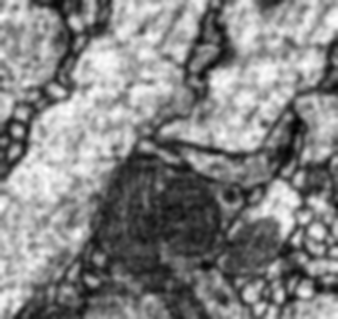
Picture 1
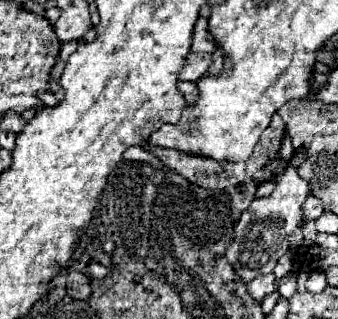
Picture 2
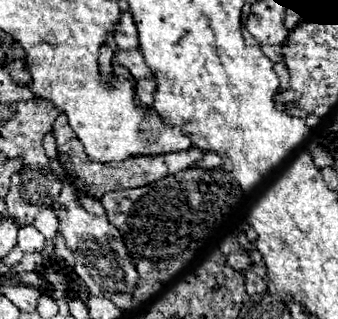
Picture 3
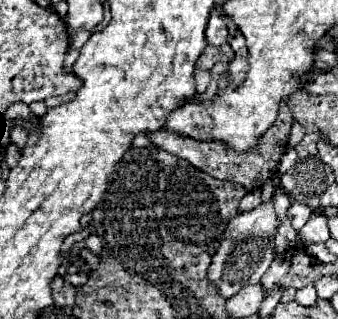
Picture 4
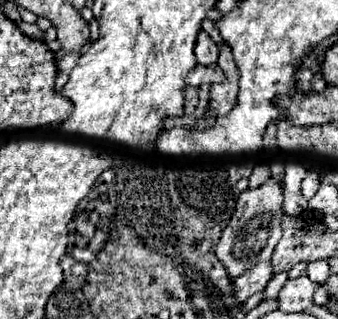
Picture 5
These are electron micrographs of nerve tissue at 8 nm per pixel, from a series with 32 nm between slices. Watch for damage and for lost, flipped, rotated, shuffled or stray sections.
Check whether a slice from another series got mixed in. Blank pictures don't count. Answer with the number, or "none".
none

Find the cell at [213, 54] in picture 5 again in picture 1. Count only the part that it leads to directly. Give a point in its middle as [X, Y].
[210, 34]

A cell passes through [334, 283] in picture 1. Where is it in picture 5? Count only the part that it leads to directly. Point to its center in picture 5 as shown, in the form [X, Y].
[337, 262]

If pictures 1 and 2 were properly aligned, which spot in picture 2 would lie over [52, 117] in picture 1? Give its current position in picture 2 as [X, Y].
[41, 125]

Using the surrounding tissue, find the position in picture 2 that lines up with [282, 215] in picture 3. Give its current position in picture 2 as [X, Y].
[25, 240]

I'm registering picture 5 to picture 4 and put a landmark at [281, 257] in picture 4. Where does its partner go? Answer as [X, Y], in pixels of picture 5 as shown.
[293, 229]

